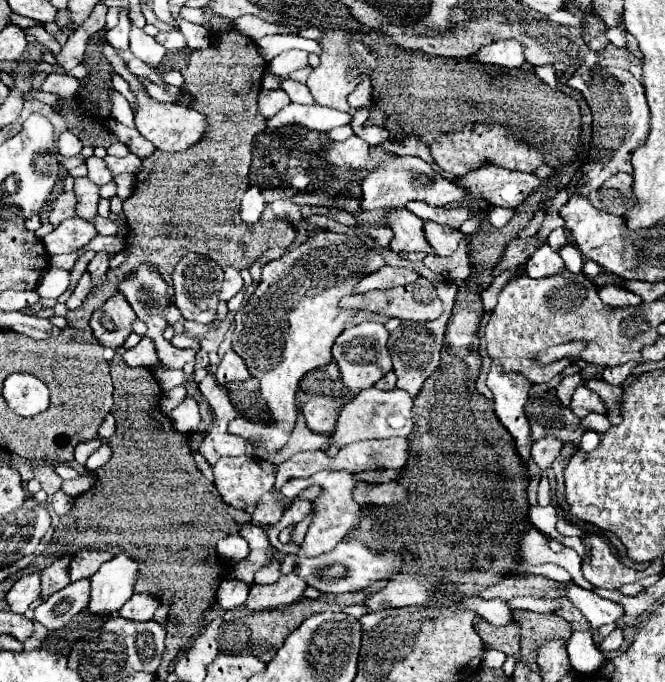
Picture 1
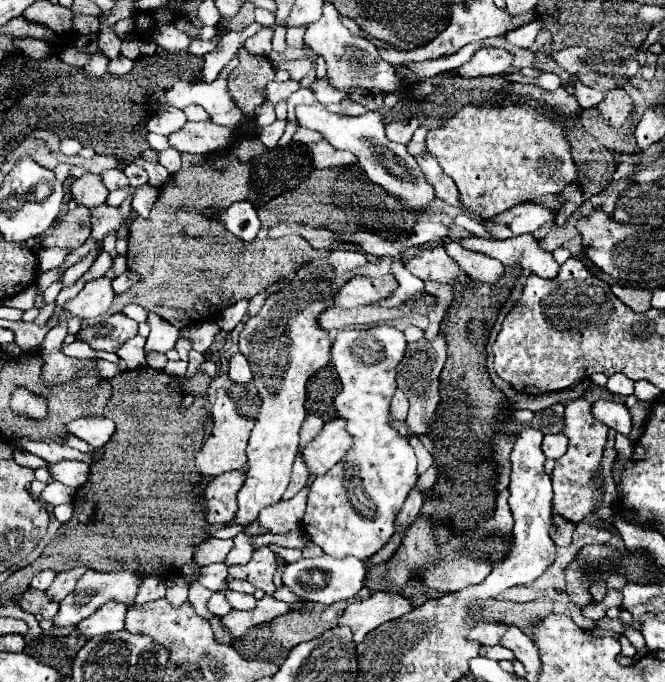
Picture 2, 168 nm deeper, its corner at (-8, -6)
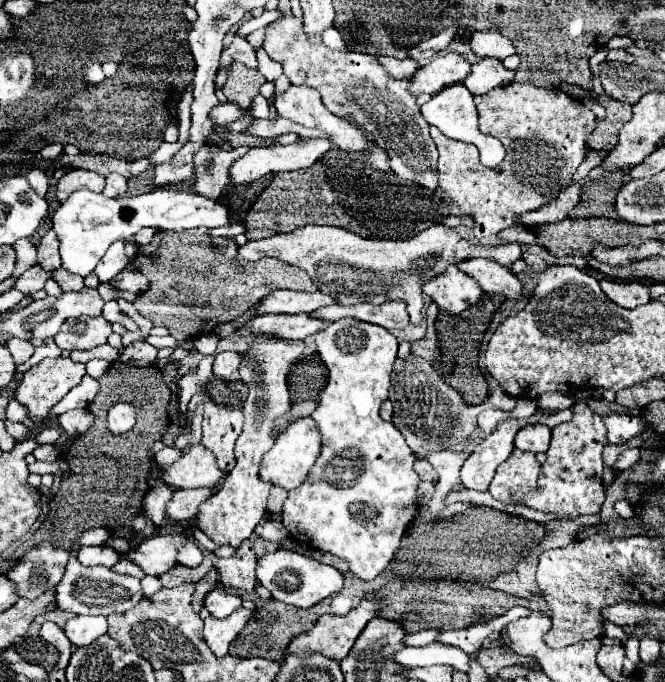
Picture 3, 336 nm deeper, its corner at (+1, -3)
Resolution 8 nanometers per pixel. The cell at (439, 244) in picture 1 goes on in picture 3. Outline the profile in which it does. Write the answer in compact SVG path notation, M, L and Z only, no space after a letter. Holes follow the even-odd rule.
M475 258L475 260L461 260L457 262L457 268L463 270L467 276L475 278L479 286L487 294L501 294L505 298L517 300L521 296L521 282L515 278L515 274L509 268L503 268L501 264L485 258Z

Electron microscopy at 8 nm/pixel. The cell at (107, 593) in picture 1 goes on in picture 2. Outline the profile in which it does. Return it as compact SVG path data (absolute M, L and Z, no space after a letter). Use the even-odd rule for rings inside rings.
M110 601L108 605L100 607L100 611L92 613L90 617L86 617L84 621L80 621L80 625L76 627L78 633L82 637L98 637L98 635L106 635L106 633L116 633L124 629L124 613L126 613L126 605L122 603L114 603Z

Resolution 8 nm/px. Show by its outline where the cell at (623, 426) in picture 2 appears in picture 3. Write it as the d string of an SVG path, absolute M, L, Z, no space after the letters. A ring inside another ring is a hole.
M615 412L603 416L603 422L607 428L607 440L611 444L623 444L633 436L639 436L647 428L639 416L615 414Z

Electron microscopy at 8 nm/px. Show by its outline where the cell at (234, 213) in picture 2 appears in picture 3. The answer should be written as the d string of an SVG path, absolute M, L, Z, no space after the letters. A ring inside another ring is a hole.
M77 190L57 208L51 222L61 240L61 268L85 278L95 270L111 242L131 240L143 226L155 230L217 228L231 224L231 212L219 200L177 190L151 190L133 198L105 198L91 190Z

